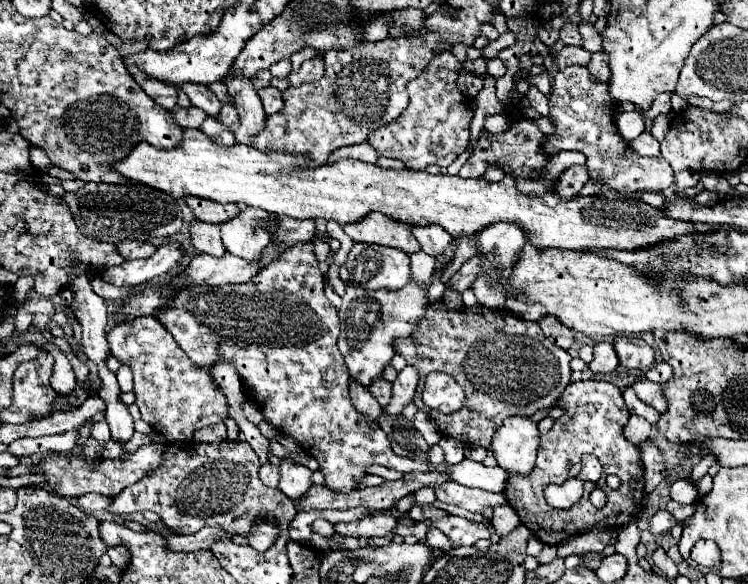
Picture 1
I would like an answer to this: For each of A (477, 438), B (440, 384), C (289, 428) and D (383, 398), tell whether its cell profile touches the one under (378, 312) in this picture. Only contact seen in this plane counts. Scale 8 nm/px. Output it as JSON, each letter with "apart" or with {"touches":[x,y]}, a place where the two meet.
{"A":{"touches":[412,332]},"B":"apart","C":{"touches":[338,346]},"D":{"touches":[373,381]}}

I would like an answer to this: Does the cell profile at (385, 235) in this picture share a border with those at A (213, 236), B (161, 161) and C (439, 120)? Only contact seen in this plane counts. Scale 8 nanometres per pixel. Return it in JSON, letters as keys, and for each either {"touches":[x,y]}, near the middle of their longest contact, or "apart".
{"A":"apart","B":{"touches":[383,214]},"C":"apart"}

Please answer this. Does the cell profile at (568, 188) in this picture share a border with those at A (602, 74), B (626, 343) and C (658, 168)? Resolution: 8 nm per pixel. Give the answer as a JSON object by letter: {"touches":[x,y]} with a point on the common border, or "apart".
{"A":"apart","B":"apart","C":{"touches":[588,171]}}

